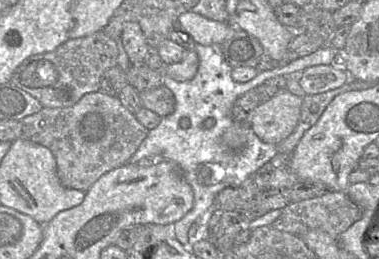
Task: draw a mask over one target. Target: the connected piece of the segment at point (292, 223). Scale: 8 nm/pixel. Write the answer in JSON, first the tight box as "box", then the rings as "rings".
{"box":[271,191,363,240],"rings":[[[325,191],[322,195],[299,202],[289,203],[271,224],[275,229],[294,235],[302,235],[310,229],[320,229],[337,240],[337,237],[354,222],[361,219],[363,209],[345,192]]]}

